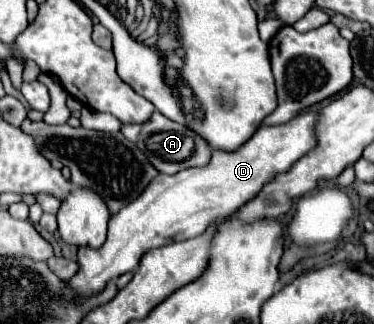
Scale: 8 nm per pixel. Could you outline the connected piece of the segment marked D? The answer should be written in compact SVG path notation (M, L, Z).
M307 110L285 124L259 126L259 130L241 148L233 152L213 150L209 164L203 168L181 170L173 176L159 174L153 178L135 202L127 204L111 218L107 242L99 250L87 246L79 248L79 272L67 282L67 286L71 286L71 290L79 290L83 298L87 298L87 294L99 294L109 280L133 272L147 250L195 238L203 234L213 220L231 216L239 206L257 196L263 182L273 180L275 174L293 166L315 146L315 120L317 112Z

